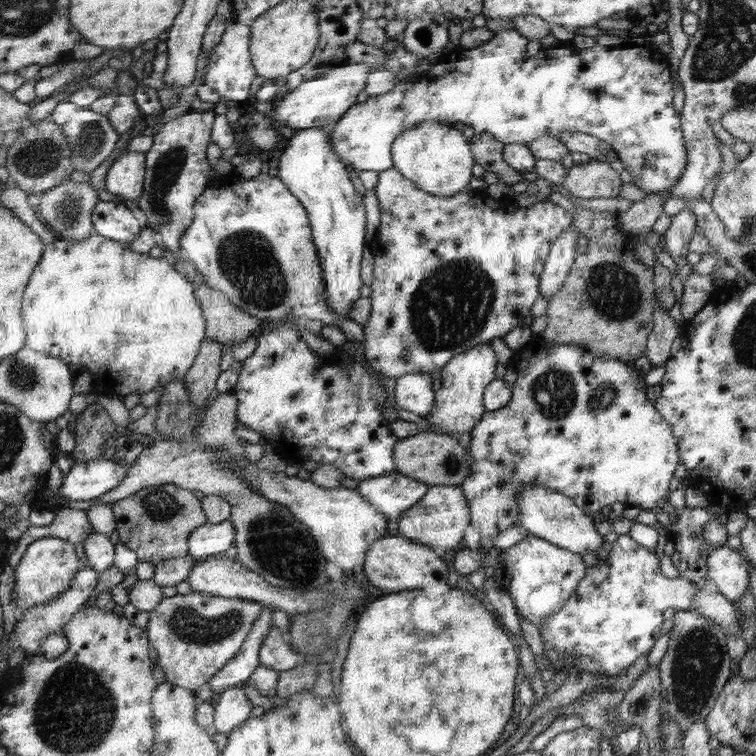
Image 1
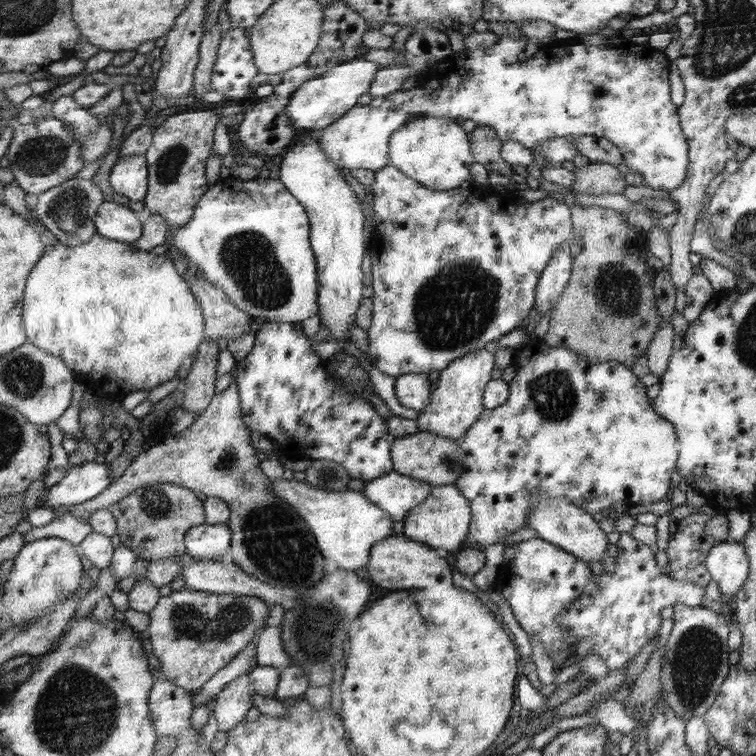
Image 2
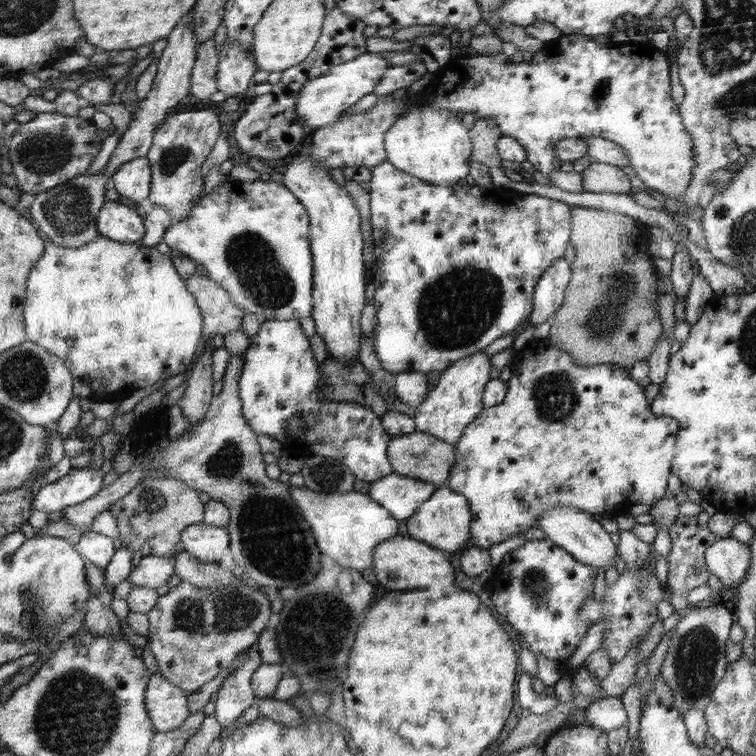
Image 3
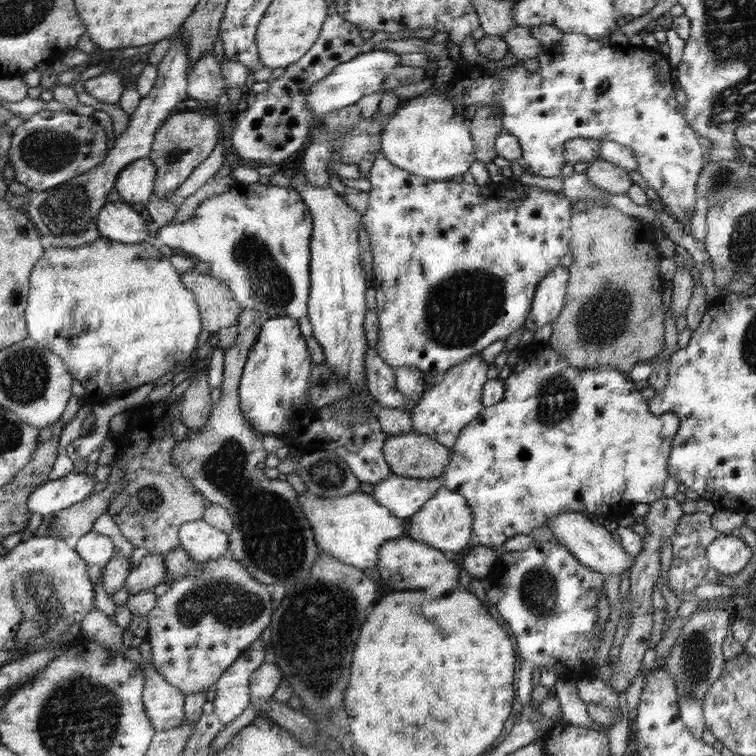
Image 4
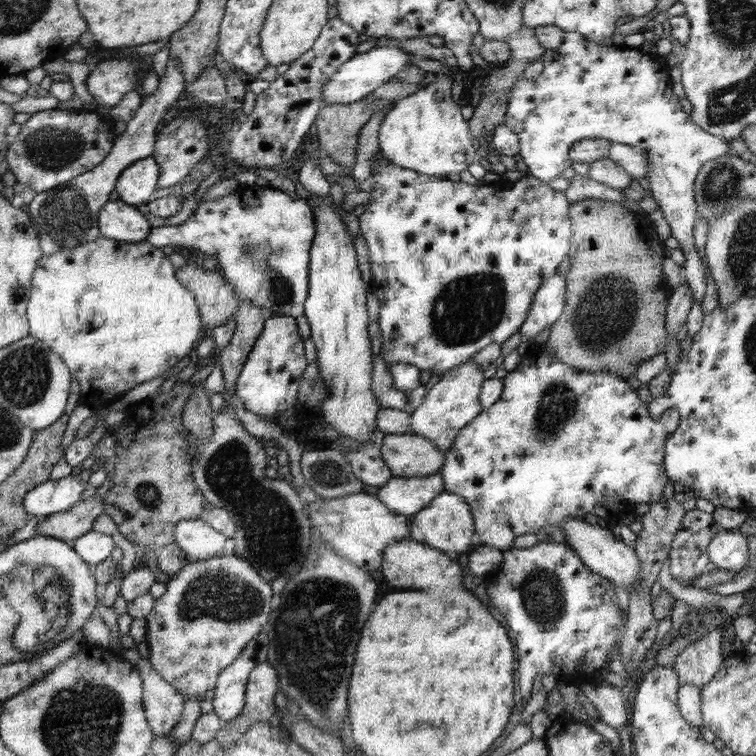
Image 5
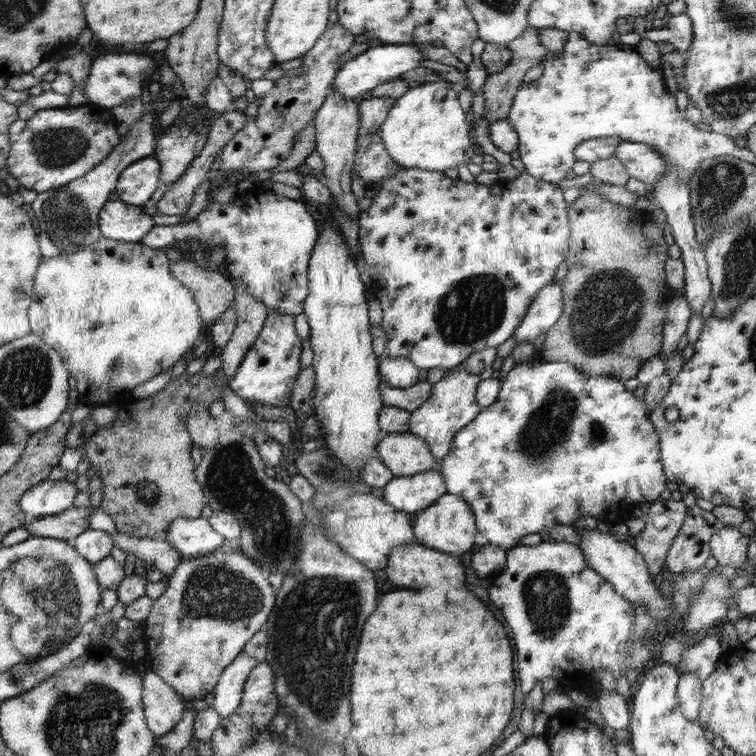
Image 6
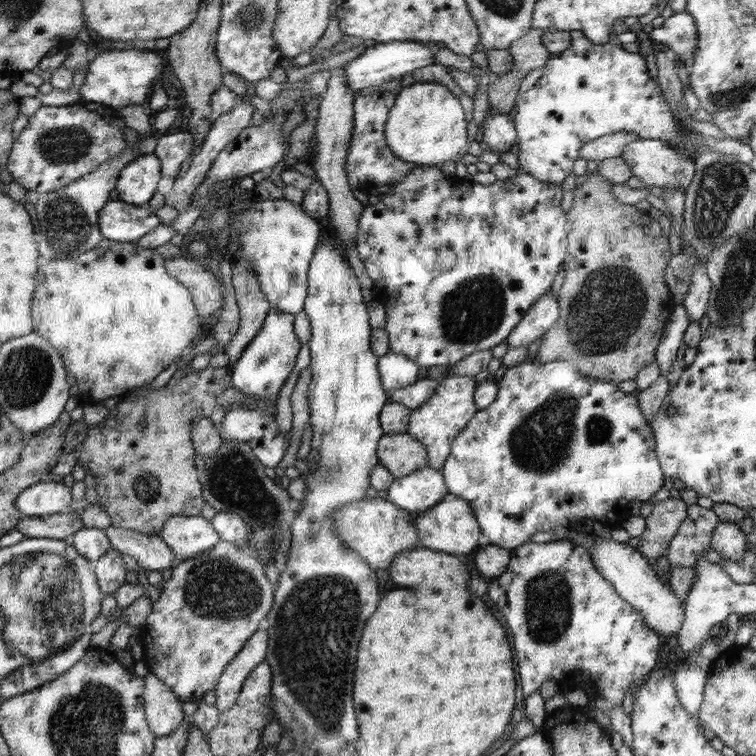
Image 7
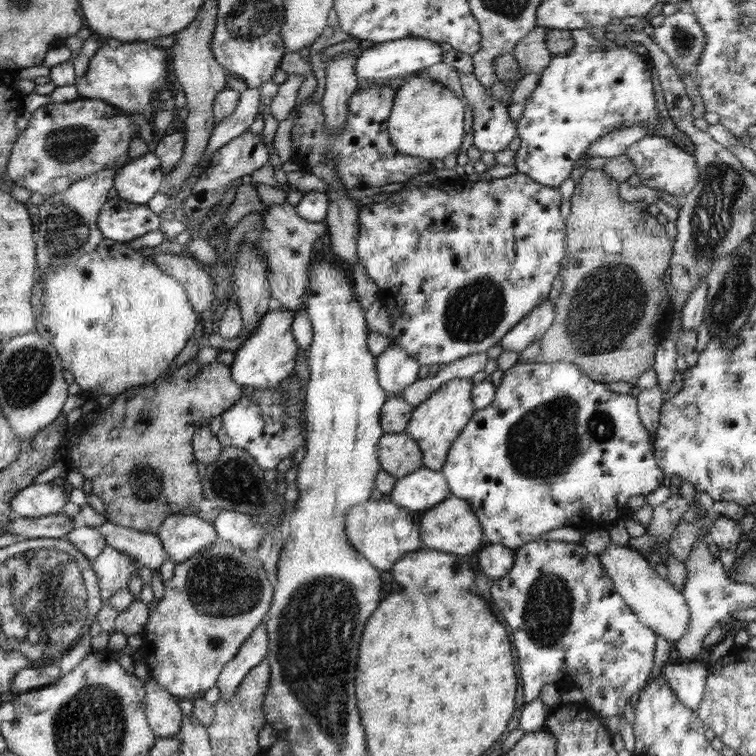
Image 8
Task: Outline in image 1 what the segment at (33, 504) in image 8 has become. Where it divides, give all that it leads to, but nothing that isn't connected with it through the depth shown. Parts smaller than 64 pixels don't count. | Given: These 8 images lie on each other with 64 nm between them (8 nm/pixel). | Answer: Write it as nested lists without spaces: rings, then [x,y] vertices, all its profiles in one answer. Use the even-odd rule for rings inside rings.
[[[100,457],[80,464],[73,463],[70,471],[63,475],[59,496],[74,502],[102,497],[116,488],[126,473],[127,468],[114,459]]]

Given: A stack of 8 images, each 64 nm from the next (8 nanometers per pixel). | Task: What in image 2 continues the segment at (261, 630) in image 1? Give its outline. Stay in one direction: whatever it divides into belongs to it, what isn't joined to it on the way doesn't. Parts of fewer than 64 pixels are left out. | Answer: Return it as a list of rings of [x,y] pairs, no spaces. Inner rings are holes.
[[[255,640],[251,642],[237,657],[230,662],[224,669],[220,669],[203,688],[194,693],[194,706],[204,706],[212,698],[215,698],[222,689],[226,688],[236,678],[249,674],[252,669],[258,666],[255,659]]]

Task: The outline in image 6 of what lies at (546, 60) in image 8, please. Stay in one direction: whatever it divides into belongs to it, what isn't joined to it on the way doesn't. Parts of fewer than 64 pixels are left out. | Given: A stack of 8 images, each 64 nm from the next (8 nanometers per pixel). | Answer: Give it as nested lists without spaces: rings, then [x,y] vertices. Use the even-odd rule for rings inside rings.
[[[529,27],[523,33],[523,36],[515,38],[514,41],[509,42],[507,47],[511,52],[511,60],[508,67],[505,67],[500,72],[488,73],[486,82],[483,86],[483,94],[485,98],[485,118],[488,124],[492,124],[494,120],[504,120],[509,115],[510,109],[512,109],[512,101],[514,101],[514,95],[518,92],[518,89],[522,87],[524,83],[524,76],[528,70],[534,66],[542,64],[544,57],[547,55],[547,48],[540,42],[539,29]]]

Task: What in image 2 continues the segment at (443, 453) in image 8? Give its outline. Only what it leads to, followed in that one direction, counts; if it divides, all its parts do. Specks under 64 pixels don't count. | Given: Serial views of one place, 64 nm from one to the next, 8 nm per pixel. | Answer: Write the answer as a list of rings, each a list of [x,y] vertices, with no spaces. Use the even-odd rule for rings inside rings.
[[[488,348],[475,350],[457,358],[450,366],[440,371],[430,402],[418,411],[416,421],[420,431],[444,436],[457,442],[461,440],[486,408],[483,405],[483,394],[486,392],[487,382],[492,380],[494,370],[492,353],[488,352]]]

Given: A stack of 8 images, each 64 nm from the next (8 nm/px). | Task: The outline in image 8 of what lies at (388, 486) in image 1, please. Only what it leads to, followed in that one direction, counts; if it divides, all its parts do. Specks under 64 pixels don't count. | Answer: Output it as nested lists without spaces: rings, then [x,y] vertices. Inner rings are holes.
[[[423,466],[398,479],[391,501],[412,512],[431,509],[451,495],[446,475]]]

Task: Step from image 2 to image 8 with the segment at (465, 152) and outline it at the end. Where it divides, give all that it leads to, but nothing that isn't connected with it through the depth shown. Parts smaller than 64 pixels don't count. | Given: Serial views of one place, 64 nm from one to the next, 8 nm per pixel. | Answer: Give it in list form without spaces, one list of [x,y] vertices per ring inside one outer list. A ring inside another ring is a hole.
[[[417,74],[405,78],[404,84],[395,91],[395,104],[392,106],[388,119],[388,134],[390,135],[392,144],[401,153],[428,159],[430,162],[434,158],[443,159],[450,152],[458,152],[458,146],[462,142],[462,134],[464,134],[464,104],[459,96],[450,88],[443,86],[440,81],[424,78]]]

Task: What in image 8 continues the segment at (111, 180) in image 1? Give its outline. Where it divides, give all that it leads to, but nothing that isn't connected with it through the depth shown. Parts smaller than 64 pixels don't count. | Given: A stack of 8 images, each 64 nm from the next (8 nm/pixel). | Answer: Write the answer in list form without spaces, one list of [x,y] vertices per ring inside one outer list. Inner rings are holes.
[[[148,151],[116,171],[118,197],[126,202],[147,205],[148,200],[155,197],[165,175],[160,168],[159,155]]]

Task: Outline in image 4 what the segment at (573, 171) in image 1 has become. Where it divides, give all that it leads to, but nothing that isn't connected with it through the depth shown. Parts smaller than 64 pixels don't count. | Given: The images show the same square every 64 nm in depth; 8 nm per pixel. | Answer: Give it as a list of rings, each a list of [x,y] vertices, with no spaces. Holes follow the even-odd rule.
[[[600,158],[592,161],[585,175],[607,194],[627,194],[634,184],[628,171]]]

